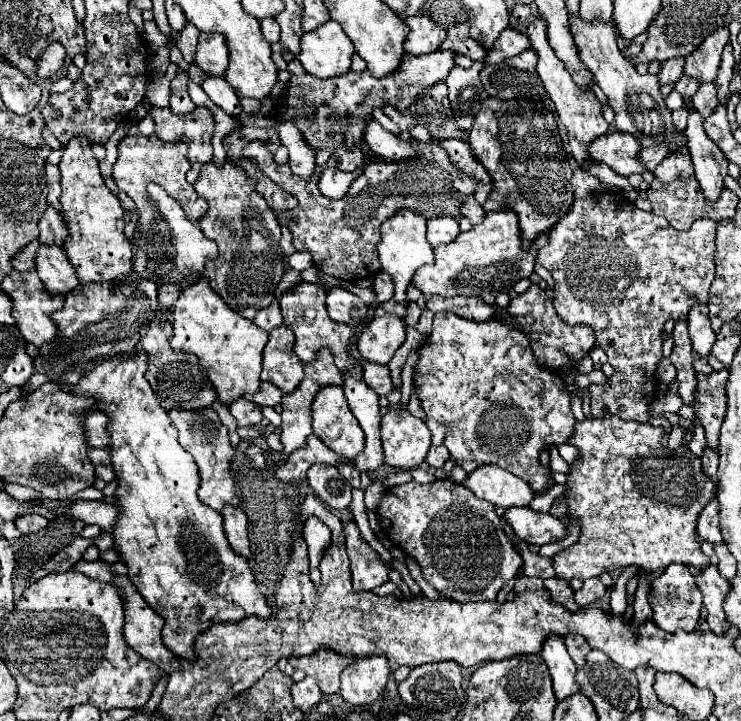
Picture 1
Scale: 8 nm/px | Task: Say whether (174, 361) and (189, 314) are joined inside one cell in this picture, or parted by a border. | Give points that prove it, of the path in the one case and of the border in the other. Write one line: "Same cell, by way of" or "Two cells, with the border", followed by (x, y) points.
Two cells, with the border (170, 318), (172, 321), (172, 336), (169, 340), (171, 348), (182, 353), (191, 353), (197, 356), (200, 367), (206, 371), (209, 380)

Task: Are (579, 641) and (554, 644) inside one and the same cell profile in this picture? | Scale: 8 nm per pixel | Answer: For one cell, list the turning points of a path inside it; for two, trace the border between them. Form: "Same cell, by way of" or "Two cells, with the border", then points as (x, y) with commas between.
Two cells, with the border (564, 637), (565, 646), (569, 651), (569, 656), (573, 659), (573, 662), (575, 662), (575, 664), (578, 667)

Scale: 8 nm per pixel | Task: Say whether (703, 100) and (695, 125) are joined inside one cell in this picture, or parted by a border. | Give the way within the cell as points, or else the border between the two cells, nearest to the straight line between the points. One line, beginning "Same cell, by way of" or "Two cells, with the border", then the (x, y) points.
Two cells, with the border (691, 103), (695, 107), (695, 110), (702, 117), (704, 117)

